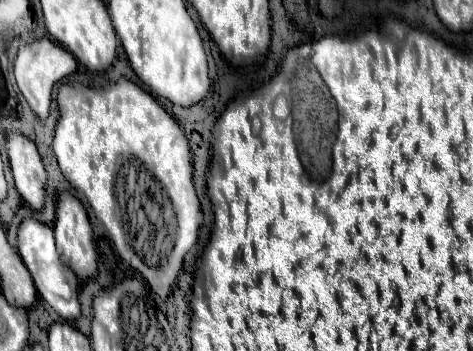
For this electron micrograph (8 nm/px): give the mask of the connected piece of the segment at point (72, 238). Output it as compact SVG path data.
M62 193L56 201L56 247L60 259L84 281L96 271L96 251L92 247L92 227L82 201Z

